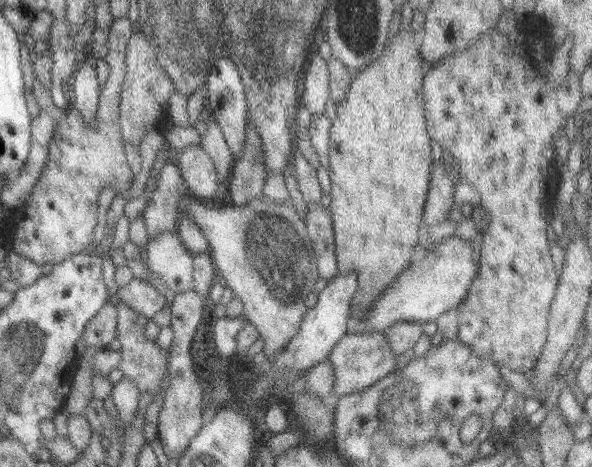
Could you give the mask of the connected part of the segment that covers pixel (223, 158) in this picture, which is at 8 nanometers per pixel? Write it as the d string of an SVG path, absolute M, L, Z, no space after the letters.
M210 118L205 125L206 129L204 129L202 137L199 137L199 146L210 156L214 170L216 170L216 182L219 183L223 179L229 179L234 159L228 151L220 128L216 125L214 119Z

